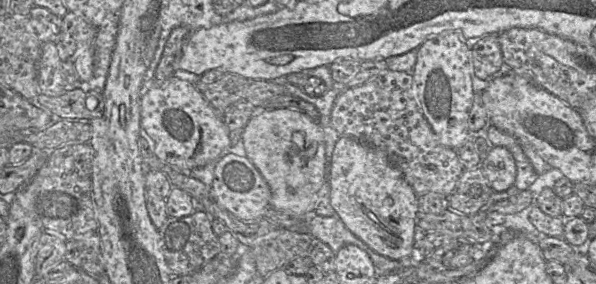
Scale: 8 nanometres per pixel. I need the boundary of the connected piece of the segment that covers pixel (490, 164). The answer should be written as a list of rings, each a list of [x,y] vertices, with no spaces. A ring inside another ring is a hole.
[[[493,146],[482,160],[480,168],[489,186],[503,192],[514,186],[517,174],[516,162],[511,152],[502,146]]]

